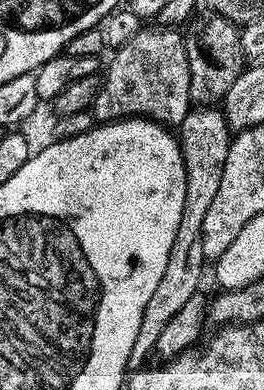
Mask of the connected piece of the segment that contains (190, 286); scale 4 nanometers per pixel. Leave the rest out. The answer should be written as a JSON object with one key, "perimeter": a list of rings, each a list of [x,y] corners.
{"perimeter":[[[195,106],[185,114],[177,126],[179,149],[185,166],[185,210],[181,210],[181,226],[177,226],[177,238],[173,238],[173,250],[169,250],[169,262],[165,265],[165,274],[149,298],[149,311],[141,318],[141,330],[137,342],[133,342],[128,369],[138,370],[144,367],[147,355],[155,352],[157,338],[165,331],[172,312],[181,310],[189,298],[199,291],[203,280],[205,257],[201,246],[201,234],[205,226],[205,214],[213,203],[217,189],[221,186],[221,173],[225,171],[225,158],[229,158],[233,133],[227,124],[227,117],[215,106]]]}

